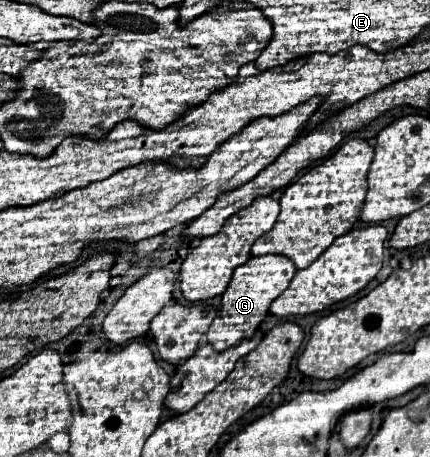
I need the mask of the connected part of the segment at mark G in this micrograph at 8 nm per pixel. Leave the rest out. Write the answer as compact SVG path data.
M264 254L264 256L252 256L246 264L238 266L232 274L232 280L222 294L220 312L210 324L206 338L214 346L214 350L222 352L230 346L236 346L240 340L250 338L254 330L260 326L264 316L268 314L268 306L274 298L278 298L290 284L292 276L296 272L296 266L280 254Z

